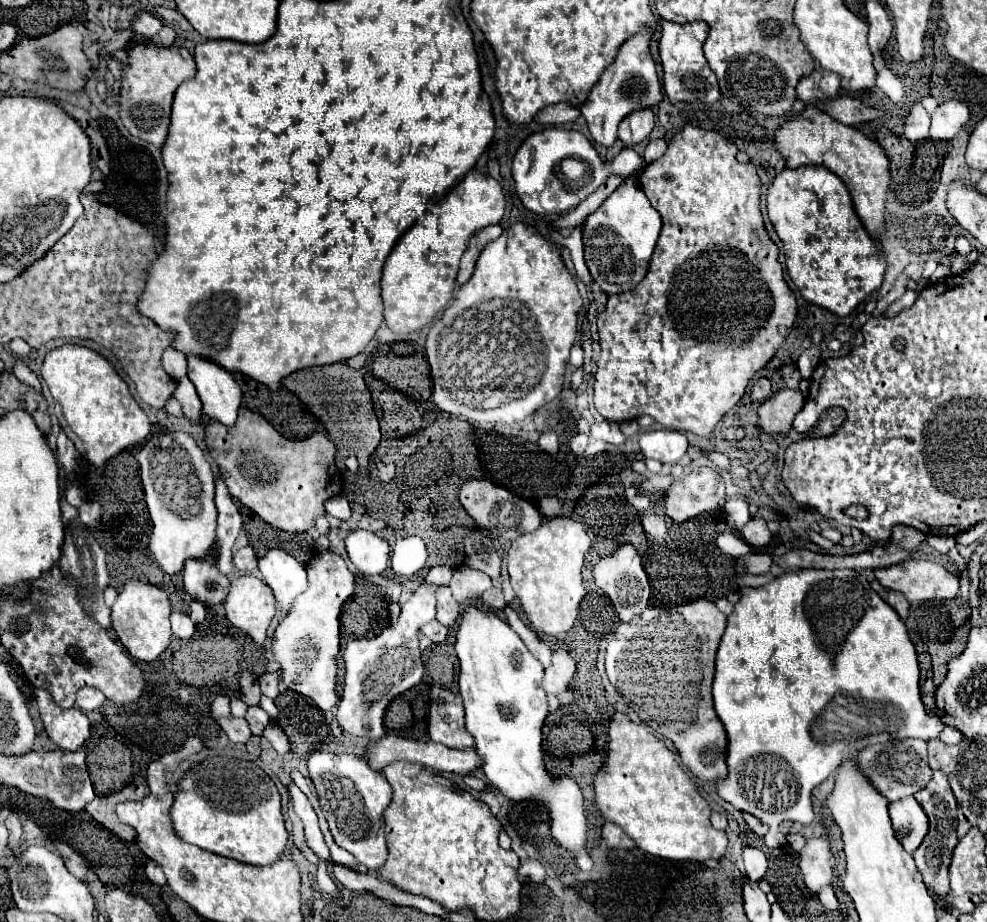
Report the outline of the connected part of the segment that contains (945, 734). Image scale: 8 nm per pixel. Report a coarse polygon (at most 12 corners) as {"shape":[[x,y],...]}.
{"shape":[[947,725],[940,739],[948,745],[961,741],[961,732]]}

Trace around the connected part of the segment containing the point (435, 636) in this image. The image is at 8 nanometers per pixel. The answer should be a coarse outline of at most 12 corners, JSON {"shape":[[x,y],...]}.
{"shape":[[437,620],[421,628],[431,642],[445,642],[447,628]]}

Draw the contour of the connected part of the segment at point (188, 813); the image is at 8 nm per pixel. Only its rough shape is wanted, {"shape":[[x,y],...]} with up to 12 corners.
{"shape":[[257,764],[189,770],[171,818],[185,842],[253,866],[287,846]]}

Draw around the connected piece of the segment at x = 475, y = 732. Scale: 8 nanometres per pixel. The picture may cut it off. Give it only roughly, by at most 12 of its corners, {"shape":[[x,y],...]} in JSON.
{"shape":[[463,612],[455,650],[481,770],[541,806],[593,870],[581,790],[543,762],[541,662],[507,622]]}

